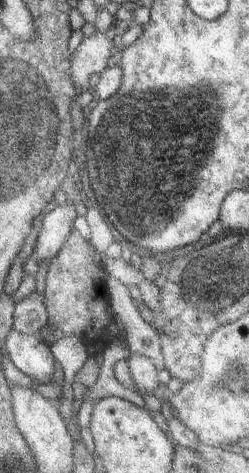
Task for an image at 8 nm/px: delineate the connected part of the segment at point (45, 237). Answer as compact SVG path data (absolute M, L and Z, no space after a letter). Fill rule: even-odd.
M72 194L64 206L57 206L52 212L45 215L32 252L39 263L46 261L50 264L72 234L74 222L78 216L73 207L74 201L75 196Z

